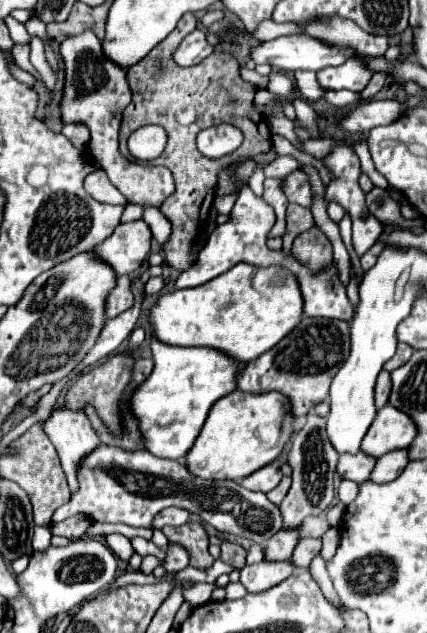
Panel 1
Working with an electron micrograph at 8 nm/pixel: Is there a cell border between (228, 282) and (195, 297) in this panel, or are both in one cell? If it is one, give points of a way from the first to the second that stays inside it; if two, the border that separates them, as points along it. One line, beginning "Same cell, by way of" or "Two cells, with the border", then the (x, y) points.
Same cell, by way of (211, 286)

